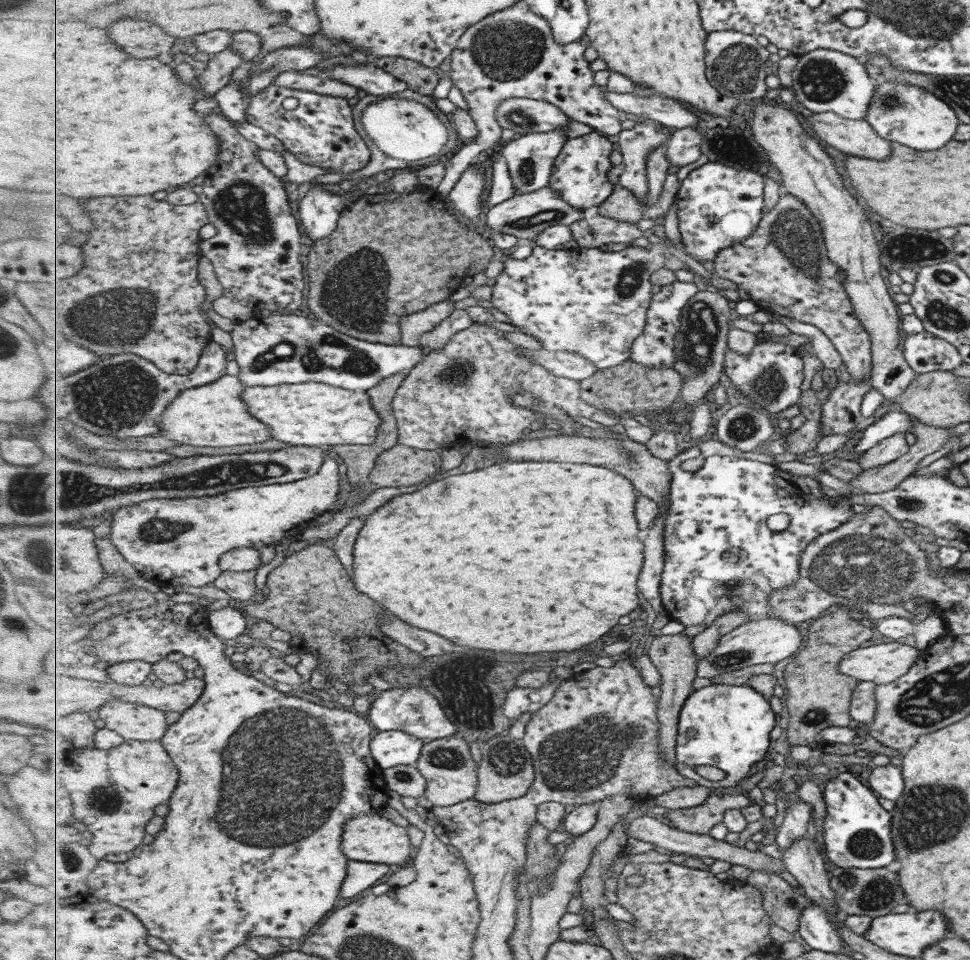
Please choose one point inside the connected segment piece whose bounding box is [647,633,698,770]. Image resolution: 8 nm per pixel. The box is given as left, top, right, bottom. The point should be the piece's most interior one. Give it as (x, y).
(674, 656)

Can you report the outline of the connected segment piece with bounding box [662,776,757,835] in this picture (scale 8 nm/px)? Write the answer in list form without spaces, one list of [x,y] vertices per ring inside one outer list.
[[[750,776],[741,784],[726,788],[726,790],[712,788],[706,801],[700,806],[672,810],[662,819],[673,828],[709,835],[714,827],[723,822],[729,810],[741,810],[750,804],[748,792],[751,788],[755,788],[756,783],[756,777]]]

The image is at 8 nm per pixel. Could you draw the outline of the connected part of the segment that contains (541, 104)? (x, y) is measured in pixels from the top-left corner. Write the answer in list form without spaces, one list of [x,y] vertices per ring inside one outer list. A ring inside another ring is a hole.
[[[507,99],[496,112],[502,128],[513,130],[516,136],[551,132],[572,121],[558,106],[544,100]]]

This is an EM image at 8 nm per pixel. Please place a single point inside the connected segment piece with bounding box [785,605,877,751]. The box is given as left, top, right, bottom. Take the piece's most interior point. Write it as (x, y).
(819, 696)

